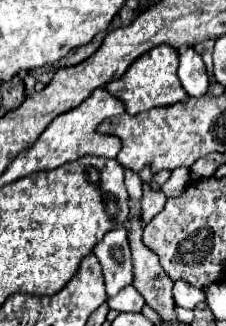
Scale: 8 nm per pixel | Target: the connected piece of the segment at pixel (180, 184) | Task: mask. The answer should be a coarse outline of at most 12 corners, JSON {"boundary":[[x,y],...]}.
{"boundary":[[189,168],[172,171],[160,189],[167,198],[182,194],[189,182]]}

